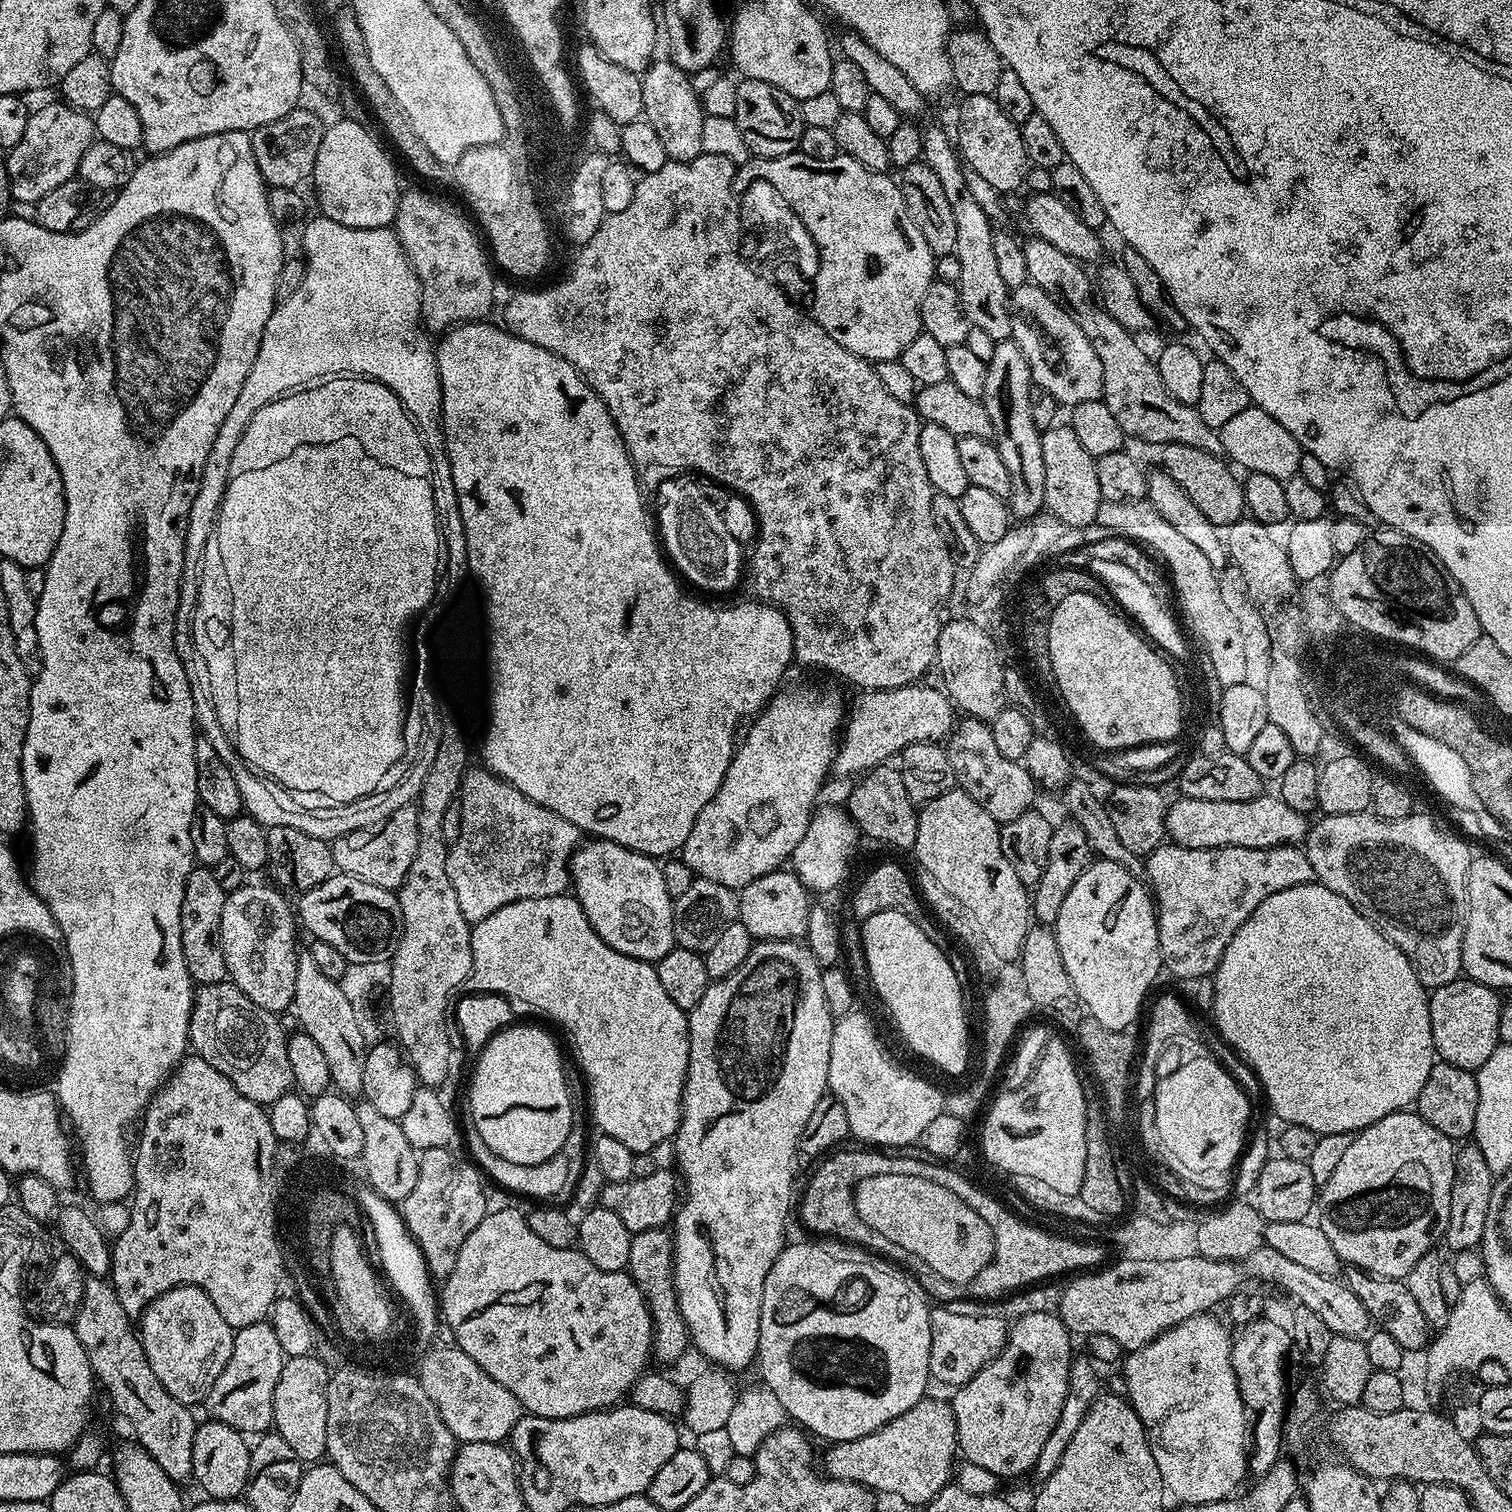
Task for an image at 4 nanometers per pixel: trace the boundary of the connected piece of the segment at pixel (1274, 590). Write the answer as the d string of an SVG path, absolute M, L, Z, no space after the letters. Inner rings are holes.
M1245 518L1226 529L1226 543L1231 563L1234 568L1236 564L1249 594L1256 600L1273 600L1280 606L1293 597L1292 590L1298 586L1298 581L1283 543L1268 532L1271 532L1269 525Z

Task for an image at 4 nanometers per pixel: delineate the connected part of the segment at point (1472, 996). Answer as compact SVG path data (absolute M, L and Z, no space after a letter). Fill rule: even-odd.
M1457 978L1446 986L1431 989L1428 1005L1430 1006L1430 1034L1437 1057L1443 1063L1453 1064L1462 1070L1475 1073L1494 1054L1498 1038L1498 1014L1501 997L1497 989L1479 984L1477 980Z

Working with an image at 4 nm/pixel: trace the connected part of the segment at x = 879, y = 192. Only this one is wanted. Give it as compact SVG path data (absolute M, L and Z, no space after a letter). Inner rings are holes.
M797 150L785 156L758 156L748 159L744 164L737 167L736 177L732 183L733 188L741 190L748 183L754 182L755 179L766 179L771 186L778 190L779 194L782 194L785 202L793 208L794 214L801 219L802 224L806 226L806 230L810 232L810 237L820 250L820 269L816 276L810 280L810 286L812 286L810 315L812 319L818 322L818 326L822 326L822 330L826 330L826 334L830 334L830 338L834 338L834 342L838 342L838 346L850 350L850 354L860 356L869 362L899 360L902 350L906 350L906 346L910 346L910 342L914 342L916 335L922 331L920 327L922 297L926 295L926 290L932 285L936 275L936 257L932 255L930 246L926 246L926 238L922 238L922 230L918 230L918 226L914 226L914 222L906 210L906 202L902 198L899 183L893 177L891 180L890 177L891 175L888 172L875 172L866 166L862 166L862 162L854 162L854 158L843 154L836 155L828 161L820 161Z

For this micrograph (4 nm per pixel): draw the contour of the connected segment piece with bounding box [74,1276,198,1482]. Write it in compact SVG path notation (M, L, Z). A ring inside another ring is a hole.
M99 1276L85 1279L74 1331L78 1342L82 1342L82 1350L86 1350L86 1358L99 1387L101 1384L108 1391L117 1414L126 1423L132 1424L136 1431L135 1443L147 1450L172 1480L191 1481L197 1417L192 1417L193 1409L189 1405L178 1402L178 1398L169 1394L162 1382L154 1378L154 1370L150 1370L150 1362L133 1319L126 1314L126 1310L122 1310L122 1302L118 1302L118 1294L107 1279Z

